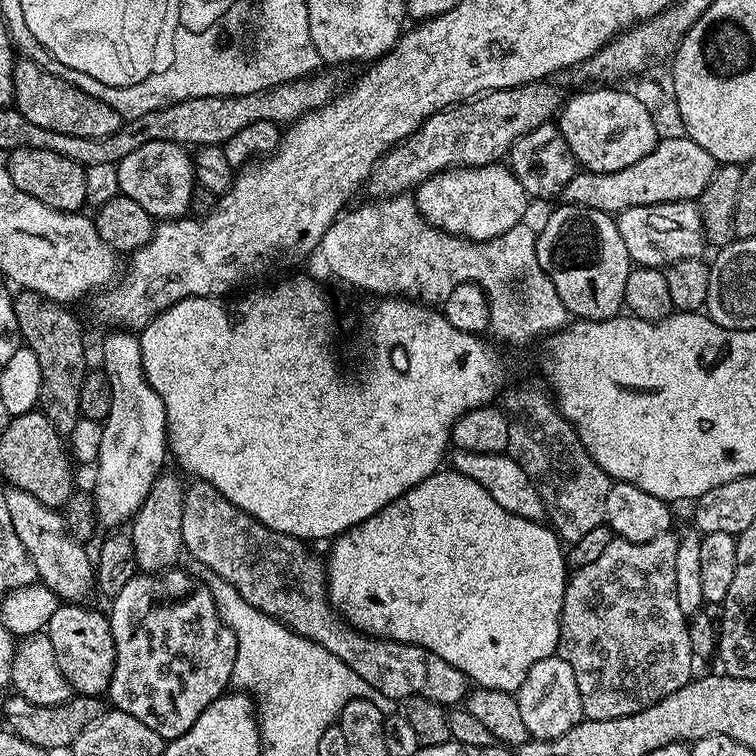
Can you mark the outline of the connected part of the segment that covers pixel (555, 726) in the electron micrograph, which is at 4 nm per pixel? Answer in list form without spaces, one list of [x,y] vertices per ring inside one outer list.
[[[558,654],[542,658],[542,662],[534,662],[514,695],[518,711],[522,713],[522,722],[526,722],[529,737],[534,740],[558,738],[558,734],[566,734],[566,730],[580,723],[584,716],[578,682],[574,682],[574,670],[570,670],[570,666],[566,666]]]

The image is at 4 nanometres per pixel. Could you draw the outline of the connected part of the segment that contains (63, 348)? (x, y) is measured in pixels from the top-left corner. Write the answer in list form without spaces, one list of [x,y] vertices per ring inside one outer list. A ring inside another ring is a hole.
[[[17,291],[12,296],[12,305],[19,339],[28,343],[32,351],[31,359],[42,374],[39,411],[50,418],[60,436],[71,437],[74,426],[82,419],[78,394],[82,390],[84,377],[90,371],[88,356],[84,353],[84,332],[80,329],[80,320],[71,312],[71,307],[37,292]]]

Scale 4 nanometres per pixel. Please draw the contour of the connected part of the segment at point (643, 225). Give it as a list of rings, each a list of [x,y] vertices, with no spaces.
[[[679,200],[669,204],[630,206],[630,210],[619,212],[615,221],[633,265],[664,270],[679,260],[695,260],[705,255],[704,223],[695,203]]]

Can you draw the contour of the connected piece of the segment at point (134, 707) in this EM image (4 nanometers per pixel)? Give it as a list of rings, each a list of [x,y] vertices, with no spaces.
[[[176,571],[130,577],[111,597],[112,612],[107,613],[116,647],[114,674],[106,693],[107,699],[112,699],[113,709],[138,718],[165,742],[186,734],[186,730],[198,722],[198,714],[229,691],[236,657],[236,639],[217,614],[207,583],[199,584],[190,573]]]

